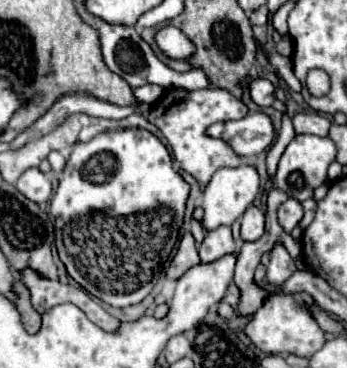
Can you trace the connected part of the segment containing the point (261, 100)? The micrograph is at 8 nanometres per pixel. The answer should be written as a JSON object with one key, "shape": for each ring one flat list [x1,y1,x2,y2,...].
{"shape":[[256,77,250,81,248,85,248,91,250,91,250,99,258,105,258,107,268,107,274,103,274,85,264,79,264,77]]}

